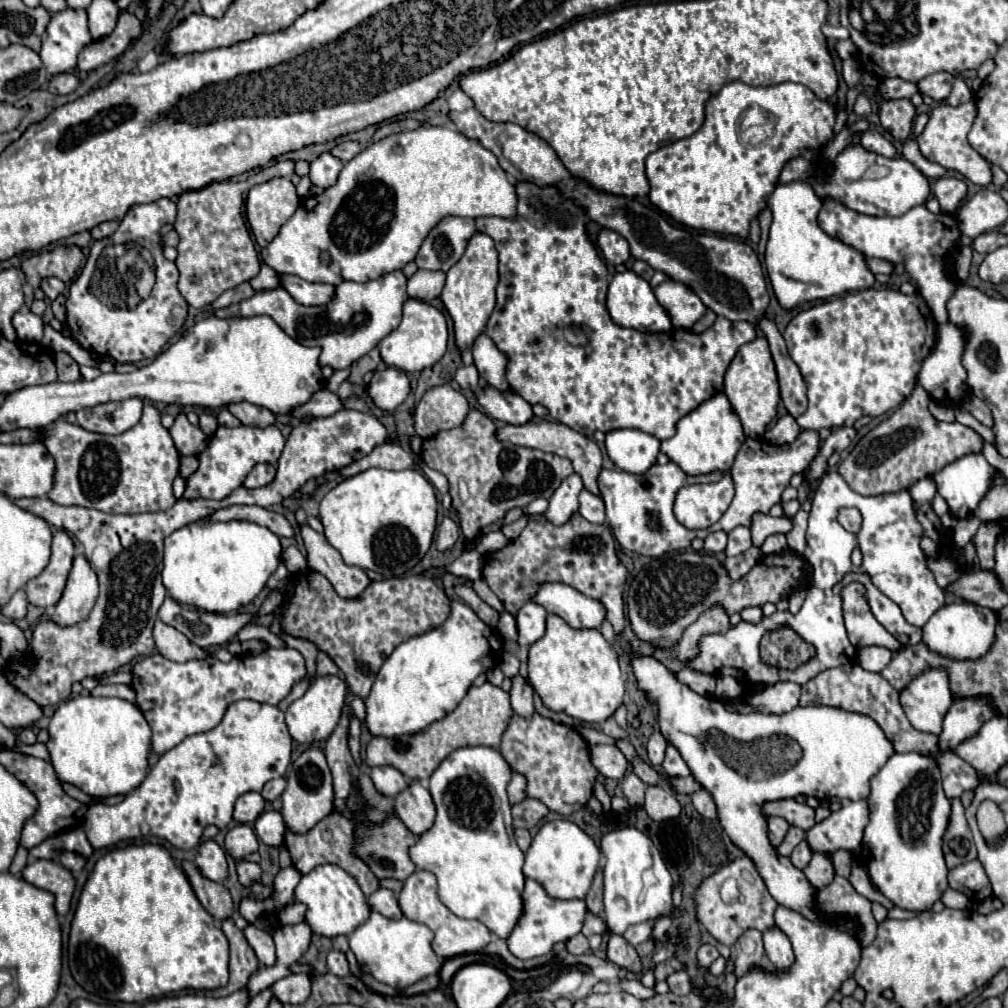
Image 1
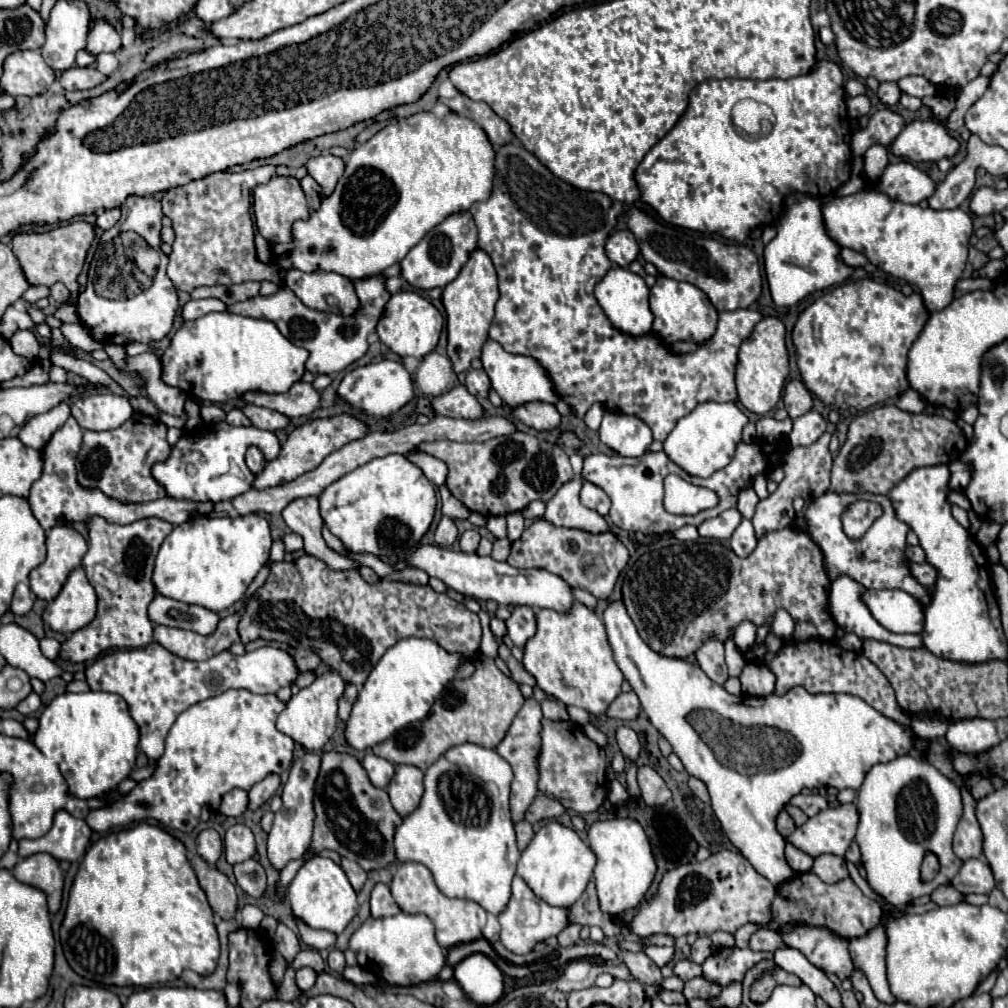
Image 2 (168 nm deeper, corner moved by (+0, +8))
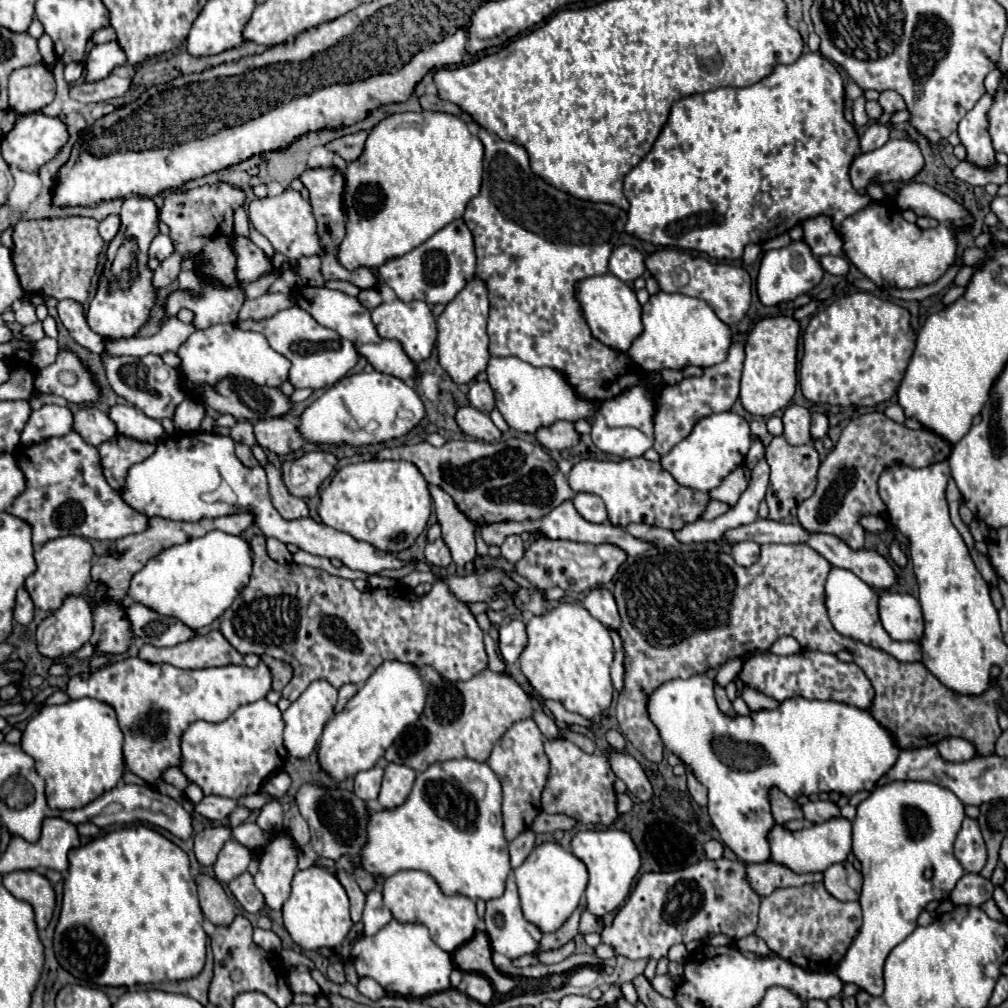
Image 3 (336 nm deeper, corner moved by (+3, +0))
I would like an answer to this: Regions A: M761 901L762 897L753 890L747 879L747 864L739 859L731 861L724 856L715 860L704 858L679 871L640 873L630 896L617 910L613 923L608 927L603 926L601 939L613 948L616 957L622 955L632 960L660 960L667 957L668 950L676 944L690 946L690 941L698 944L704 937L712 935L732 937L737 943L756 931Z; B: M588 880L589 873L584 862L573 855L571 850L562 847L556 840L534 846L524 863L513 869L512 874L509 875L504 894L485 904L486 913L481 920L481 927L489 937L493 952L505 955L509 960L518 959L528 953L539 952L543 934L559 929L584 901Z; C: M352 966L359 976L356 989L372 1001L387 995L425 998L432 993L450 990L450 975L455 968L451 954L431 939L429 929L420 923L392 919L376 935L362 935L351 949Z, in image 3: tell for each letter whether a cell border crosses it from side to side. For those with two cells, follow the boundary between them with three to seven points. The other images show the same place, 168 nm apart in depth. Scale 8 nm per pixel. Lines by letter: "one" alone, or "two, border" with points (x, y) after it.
A: one
B: two, border (512, 873), (522, 914), (543, 933)
C: two, border (359, 978), (361, 976), (371, 976), (388, 994)

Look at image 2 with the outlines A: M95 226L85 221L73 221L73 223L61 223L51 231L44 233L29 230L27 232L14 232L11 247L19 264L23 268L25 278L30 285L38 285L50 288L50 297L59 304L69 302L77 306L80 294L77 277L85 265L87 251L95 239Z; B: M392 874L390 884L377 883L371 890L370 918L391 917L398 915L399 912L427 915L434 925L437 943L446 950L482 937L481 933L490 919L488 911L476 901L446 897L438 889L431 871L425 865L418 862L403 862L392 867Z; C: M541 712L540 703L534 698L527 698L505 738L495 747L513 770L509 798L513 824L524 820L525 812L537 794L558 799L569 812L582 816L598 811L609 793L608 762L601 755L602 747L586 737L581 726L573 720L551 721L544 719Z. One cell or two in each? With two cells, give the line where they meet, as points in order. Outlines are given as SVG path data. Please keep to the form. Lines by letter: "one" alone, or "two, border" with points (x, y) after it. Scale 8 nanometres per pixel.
A: two, border (49, 287), (55, 282), (60, 282), (69, 291), (68, 301)
B: two, border (388, 884), (390, 895), (401, 911)
C: two, border (543, 718), (540, 731), (540, 752), (537, 757), (537, 788), (540, 793)

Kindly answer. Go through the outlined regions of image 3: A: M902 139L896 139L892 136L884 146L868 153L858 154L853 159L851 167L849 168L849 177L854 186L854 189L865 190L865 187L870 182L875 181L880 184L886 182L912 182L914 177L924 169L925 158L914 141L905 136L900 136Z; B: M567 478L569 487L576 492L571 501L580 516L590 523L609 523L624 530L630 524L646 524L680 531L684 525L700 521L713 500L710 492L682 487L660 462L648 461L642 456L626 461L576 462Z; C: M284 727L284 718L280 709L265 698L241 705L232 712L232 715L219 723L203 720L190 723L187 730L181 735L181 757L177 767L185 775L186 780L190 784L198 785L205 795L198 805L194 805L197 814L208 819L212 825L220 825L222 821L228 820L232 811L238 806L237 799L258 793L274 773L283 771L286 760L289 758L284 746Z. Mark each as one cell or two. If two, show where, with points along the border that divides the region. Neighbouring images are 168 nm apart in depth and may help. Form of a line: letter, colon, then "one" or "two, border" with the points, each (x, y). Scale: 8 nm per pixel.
A: one
B: two, border (576, 493), (582, 491), (596, 494), (604, 504), (607, 522)
C: two, border (205, 796), (215, 794), (235, 800)

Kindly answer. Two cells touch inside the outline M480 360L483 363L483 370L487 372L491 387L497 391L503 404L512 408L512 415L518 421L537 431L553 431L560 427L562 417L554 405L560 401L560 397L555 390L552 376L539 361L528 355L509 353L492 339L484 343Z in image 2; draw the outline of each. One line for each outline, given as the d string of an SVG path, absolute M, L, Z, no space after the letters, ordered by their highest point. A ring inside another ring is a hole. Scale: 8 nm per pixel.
M488 339L482 347L480 360L483 363L483 370L487 372L491 387L497 391L505 406L516 408L531 402L555 404L560 401L552 376L534 357L509 353L499 343Z
M531 402L512 408L512 415L527 427L537 431L553 431L561 425L561 415L557 407L550 403Z

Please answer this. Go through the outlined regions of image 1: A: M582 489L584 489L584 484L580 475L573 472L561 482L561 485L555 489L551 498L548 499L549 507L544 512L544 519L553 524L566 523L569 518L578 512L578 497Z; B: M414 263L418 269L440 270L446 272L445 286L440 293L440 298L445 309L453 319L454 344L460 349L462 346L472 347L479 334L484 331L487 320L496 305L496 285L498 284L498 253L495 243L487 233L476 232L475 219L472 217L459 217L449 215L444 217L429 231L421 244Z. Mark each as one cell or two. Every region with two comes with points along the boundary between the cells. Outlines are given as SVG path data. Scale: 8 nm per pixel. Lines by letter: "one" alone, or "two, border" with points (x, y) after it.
A: one
B: two, border (476, 232), (468, 239), (462, 254), (446, 272)

